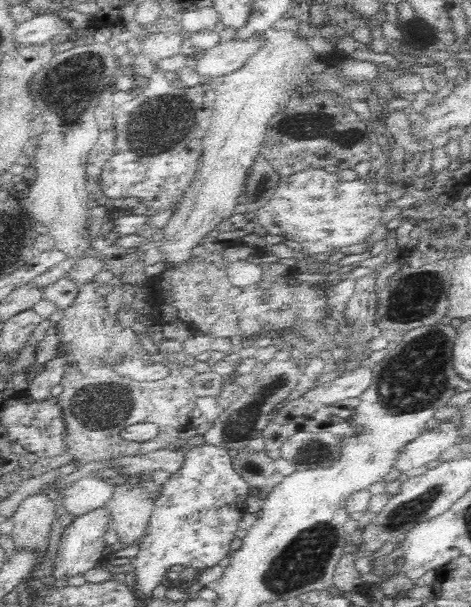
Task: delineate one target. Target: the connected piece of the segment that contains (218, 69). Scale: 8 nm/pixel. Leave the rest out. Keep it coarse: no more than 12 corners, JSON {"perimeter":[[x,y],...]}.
{"perimeter":[[261,37],[222,38],[209,50],[192,54],[202,81],[242,67]]}

